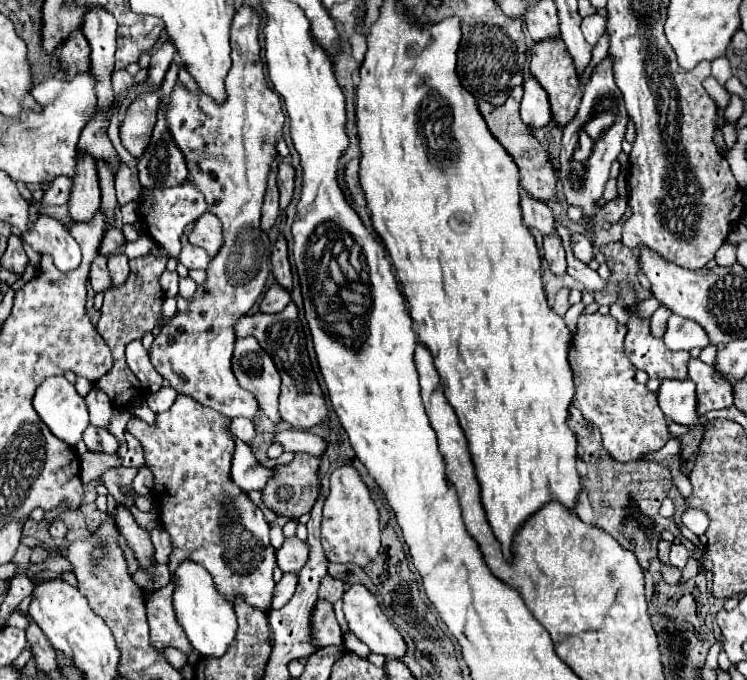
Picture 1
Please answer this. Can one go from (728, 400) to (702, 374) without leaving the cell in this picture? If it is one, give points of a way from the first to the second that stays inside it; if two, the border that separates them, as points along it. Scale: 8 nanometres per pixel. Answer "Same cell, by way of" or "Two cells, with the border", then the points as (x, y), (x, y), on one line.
Same cell, by way of (723, 390), (702, 377)

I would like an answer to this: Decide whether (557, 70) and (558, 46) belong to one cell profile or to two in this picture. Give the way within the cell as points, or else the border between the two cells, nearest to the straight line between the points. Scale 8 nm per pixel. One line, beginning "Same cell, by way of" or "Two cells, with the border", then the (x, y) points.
Same cell, by way of (554, 58)

